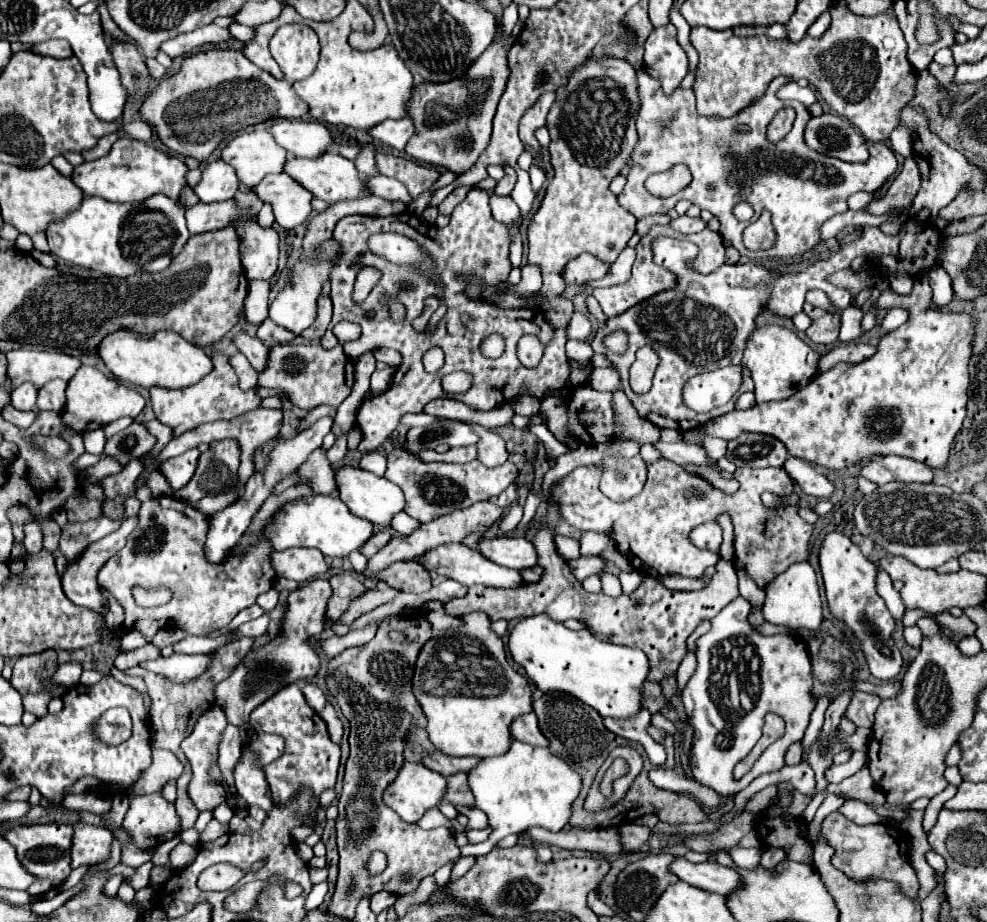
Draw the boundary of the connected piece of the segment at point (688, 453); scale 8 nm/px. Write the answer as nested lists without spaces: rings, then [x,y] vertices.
[[[657,439],[653,443],[653,447],[665,457],[665,459],[671,459],[679,465],[687,465],[687,463],[707,463],[707,457],[705,457],[705,449],[697,447],[697,445],[689,445],[685,441],[677,441],[677,443],[663,443],[661,439]]]

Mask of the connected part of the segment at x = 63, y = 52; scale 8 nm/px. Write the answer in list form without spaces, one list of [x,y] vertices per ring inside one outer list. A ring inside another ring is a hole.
[[[61,39],[37,43],[37,45],[33,45],[33,51],[39,53],[39,55],[49,55],[49,57],[69,57],[69,55],[73,55],[69,43],[65,43]]]

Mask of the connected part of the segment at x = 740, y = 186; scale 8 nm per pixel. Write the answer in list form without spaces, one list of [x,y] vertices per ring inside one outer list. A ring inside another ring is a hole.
[[[643,69],[637,71],[637,79],[639,79],[639,95],[641,95],[641,109],[639,109],[639,115],[637,115],[637,131],[639,131],[639,143],[633,151],[633,167],[629,171],[629,177],[627,177],[627,185],[625,185],[622,194],[618,196],[618,202],[621,203],[621,207],[625,207],[631,215],[635,215],[637,219],[643,219],[643,217],[649,217],[649,215],[663,215],[667,213],[669,209],[675,207],[675,203],[679,199],[691,199],[695,205],[699,205],[701,209],[707,209],[711,211],[719,221],[721,221],[721,229],[719,233],[723,235],[723,239],[729,239],[733,243],[733,247],[739,249],[739,253],[751,261],[763,261],[763,259],[781,259],[781,257],[793,257],[793,255],[801,255],[809,249],[813,249],[821,237],[819,237],[819,227],[823,225],[823,221],[827,221],[829,217],[837,215],[837,213],[843,213],[845,211],[845,203],[847,203],[847,197],[857,193],[857,191],[865,191],[865,193],[873,193],[877,189],[883,187],[883,183],[895,173],[897,169],[897,159],[895,159],[895,153],[885,145],[885,143],[875,143],[873,145],[873,153],[871,153],[871,159],[867,163],[845,163],[845,161],[839,161],[839,159],[833,159],[833,157],[825,157],[817,151],[811,151],[805,141],[803,141],[803,129],[807,125],[807,121],[811,119],[807,107],[803,107],[801,103],[797,101],[781,101],[777,99],[777,89],[788,83],[791,79],[786,76],[779,76],[773,79],[765,91],[765,95],[761,95],[761,99],[757,99],[757,103],[753,103],[753,107],[745,107],[745,111],[739,111],[737,115],[729,117],[729,119],[707,119],[703,115],[697,113],[695,109],[695,99],[693,99],[693,91],[685,91],[685,89],[677,89],[671,97],[667,97],[661,89],[661,85],[649,77]],[[785,107],[791,107],[795,109],[795,121],[793,121],[793,129],[789,131],[789,135],[779,141],[779,143],[769,143],[765,139],[765,131],[767,131],[767,117],[775,117],[777,111],[785,109]],[[737,125],[749,125],[751,131],[749,133],[735,133],[735,127]],[[643,151],[649,151],[649,157],[643,157],[641,153]],[[673,165],[687,165],[691,175],[693,175],[693,181],[691,185],[687,185],[683,191],[675,193],[673,199],[661,199],[655,198],[645,189],[645,179],[653,173],[659,173],[659,171],[669,171]],[[737,201],[749,201],[755,209],[755,215],[751,219],[751,223],[763,213],[763,211],[769,211],[771,213],[771,219],[773,219],[773,227],[777,231],[777,243],[775,247],[767,249],[767,251],[749,251],[745,245],[743,245],[743,231],[749,223],[739,223],[733,213],[731,213],[731,207],[737,203]]]

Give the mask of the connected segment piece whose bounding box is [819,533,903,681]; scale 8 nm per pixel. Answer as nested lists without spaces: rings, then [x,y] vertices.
[[[829,533],[825,537],[821,553],[819,553],[819,563],[821,563],[827,605],[829,605],[831,615],[841,619],[853,631],[873,677],[883,679],[883,681],[895,679],[901,671],[903,659],[891,639],[891,633],[895,629],[895,619],[891,617],[885,601],[879,597],[875,589],[877,567],[859,551],[857,545],[851,543],[849,537],[841,533]]]

